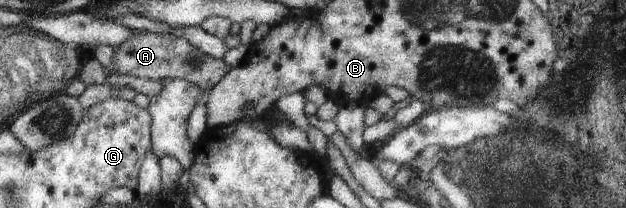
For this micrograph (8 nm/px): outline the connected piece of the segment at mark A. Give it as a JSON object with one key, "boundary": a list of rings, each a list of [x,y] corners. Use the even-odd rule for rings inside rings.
{"boundary":[[[147,30],[137,31],[135,36],[127,38],[119,46],[113,48],[110,68],[104,68],[107,75],[127,75],[129,77],[184,79],[195,84],[202,95],[207,95],[209,90],[227,74],[230,68],[225,66],[223,59],[211,58],[197,50],[195,43],[189,44],[185,38],[175,38],[169,32],[155,34]]]}

